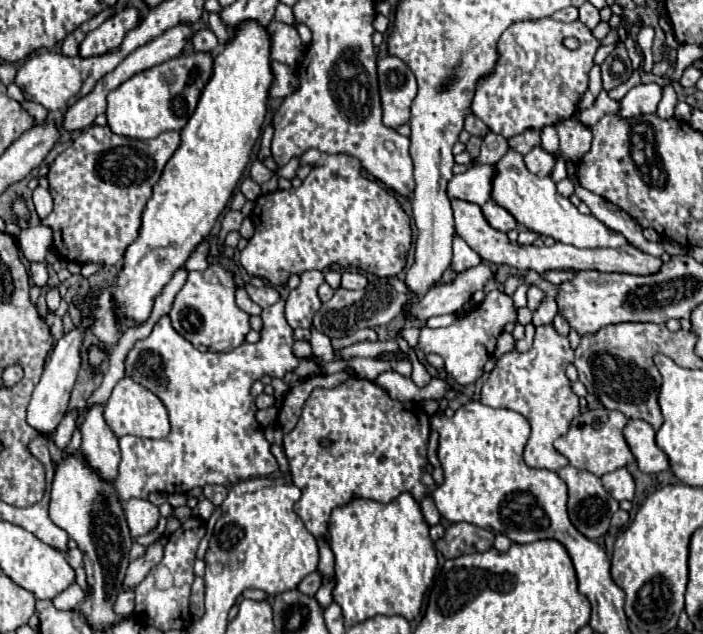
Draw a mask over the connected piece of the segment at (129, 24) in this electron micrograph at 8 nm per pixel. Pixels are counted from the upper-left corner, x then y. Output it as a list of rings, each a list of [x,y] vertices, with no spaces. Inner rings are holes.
[[[124,8],[122,12],[108,18],[102,26],[98,26],[96,30],[86,34],[86,38],[80,44],[80,56],[84,56],[84,58],[98,56],[98,54],[106,54],[106,52],[118,48],[126,36],[126,32],[130,28],[134,28],[134,24],[140,24],[138,10]]]

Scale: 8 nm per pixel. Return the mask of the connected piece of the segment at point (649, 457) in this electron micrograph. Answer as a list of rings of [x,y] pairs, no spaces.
[[[628,420],[624,426],[624,438],[638,462],[638,468],[646,474],[656,474],[668,470],[666,454],[656,446],[654,428],[644,420]]]

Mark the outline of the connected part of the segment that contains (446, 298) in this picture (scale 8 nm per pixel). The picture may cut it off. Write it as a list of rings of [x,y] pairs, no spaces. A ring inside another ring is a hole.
[[[480,264],[456,274],[456,278],[448,284],[432,286],[428,294],[418,304],[414,304],[414,308],[410,308],[410,318],[428,320],[432,316],[460,312],[464,304],[472,300],[472,294],[476,290],[482,290],[492,276],[492,268],[488,264]]]

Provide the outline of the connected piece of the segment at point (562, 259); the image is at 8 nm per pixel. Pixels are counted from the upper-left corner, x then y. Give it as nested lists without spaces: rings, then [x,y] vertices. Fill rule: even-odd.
[[[452,200],[452,210],[454,210],[454,222],[456,222],[456,234],[474,250],[482,256],[482,260],[490,262],[490,264],[506,264],[512,266],[520,272],[526,270],[536,270],[538,274],[544,270],[598,270],[598,272],[626,272],[626,274],[638,274],[638,276],[648,276],[648,274],[656,274],[662,268],[662,260],[644,252],[638,252],[636,248],[630,248],[628,244],[622,248],[594,248],[594,250],[580,250],[568,244],[560,244],[556,242],[554,246],[520,246],[518,242],[512,242],[504,232],[494,230],[480,206],[466,202],[466,200]]]

